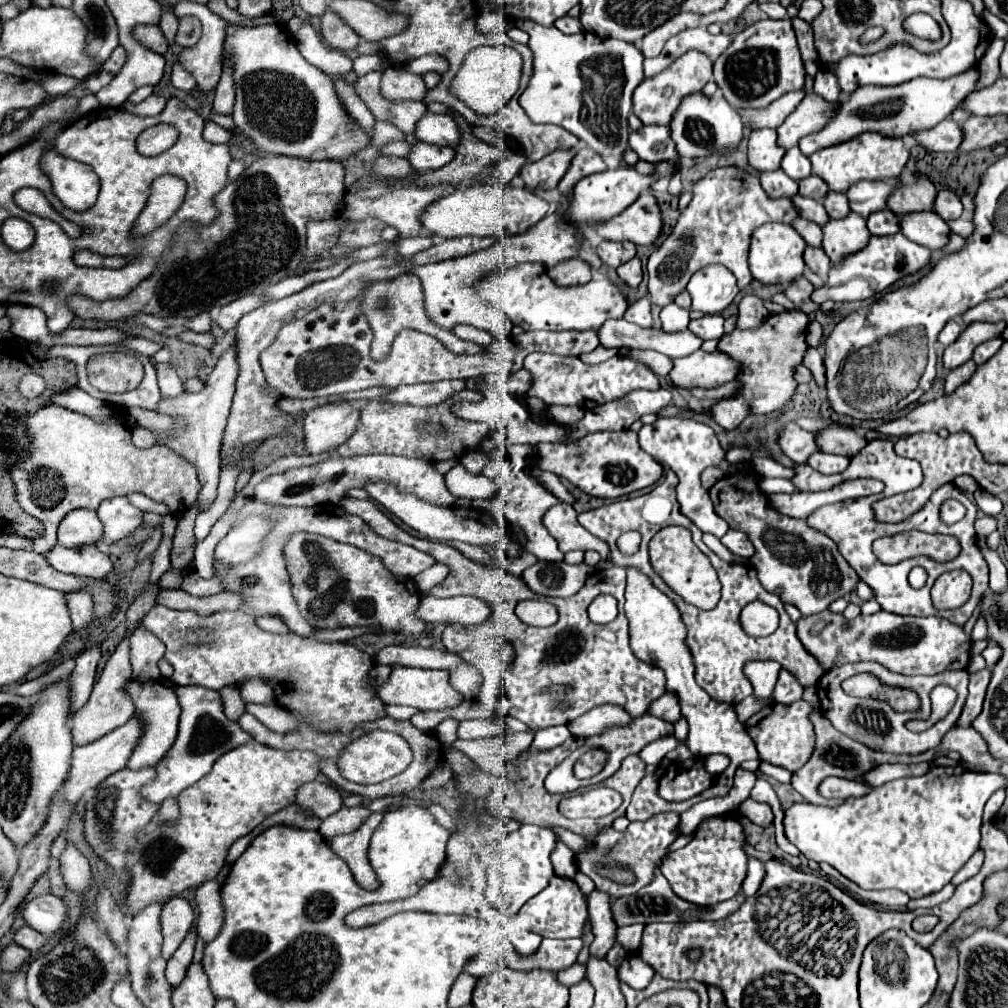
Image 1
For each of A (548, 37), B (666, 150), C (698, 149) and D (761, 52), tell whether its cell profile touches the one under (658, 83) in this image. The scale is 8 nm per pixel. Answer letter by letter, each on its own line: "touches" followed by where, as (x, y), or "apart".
A: touches (633, 92)
B: touches (656, 124)
C: touches (679, 104)
D: touches (712, 70)

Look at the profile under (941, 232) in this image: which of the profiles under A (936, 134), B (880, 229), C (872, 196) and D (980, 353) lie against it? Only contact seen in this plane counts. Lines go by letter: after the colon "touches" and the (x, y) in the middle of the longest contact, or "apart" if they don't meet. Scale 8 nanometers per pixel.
A: apart
B: touches (898, 224)
C: apart
D: apart

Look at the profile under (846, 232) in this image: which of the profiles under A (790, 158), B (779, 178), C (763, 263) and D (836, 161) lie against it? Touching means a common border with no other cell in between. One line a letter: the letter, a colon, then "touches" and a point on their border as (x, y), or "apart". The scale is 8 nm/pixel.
A: apart
B: apart
C: apart
D: apart

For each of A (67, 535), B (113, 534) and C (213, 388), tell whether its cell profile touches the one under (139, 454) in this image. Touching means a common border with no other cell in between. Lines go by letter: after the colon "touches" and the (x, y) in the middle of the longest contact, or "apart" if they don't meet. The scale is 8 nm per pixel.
A: touches (67, 514)
B: touches (109, 498)
C: touches (187, 461)

